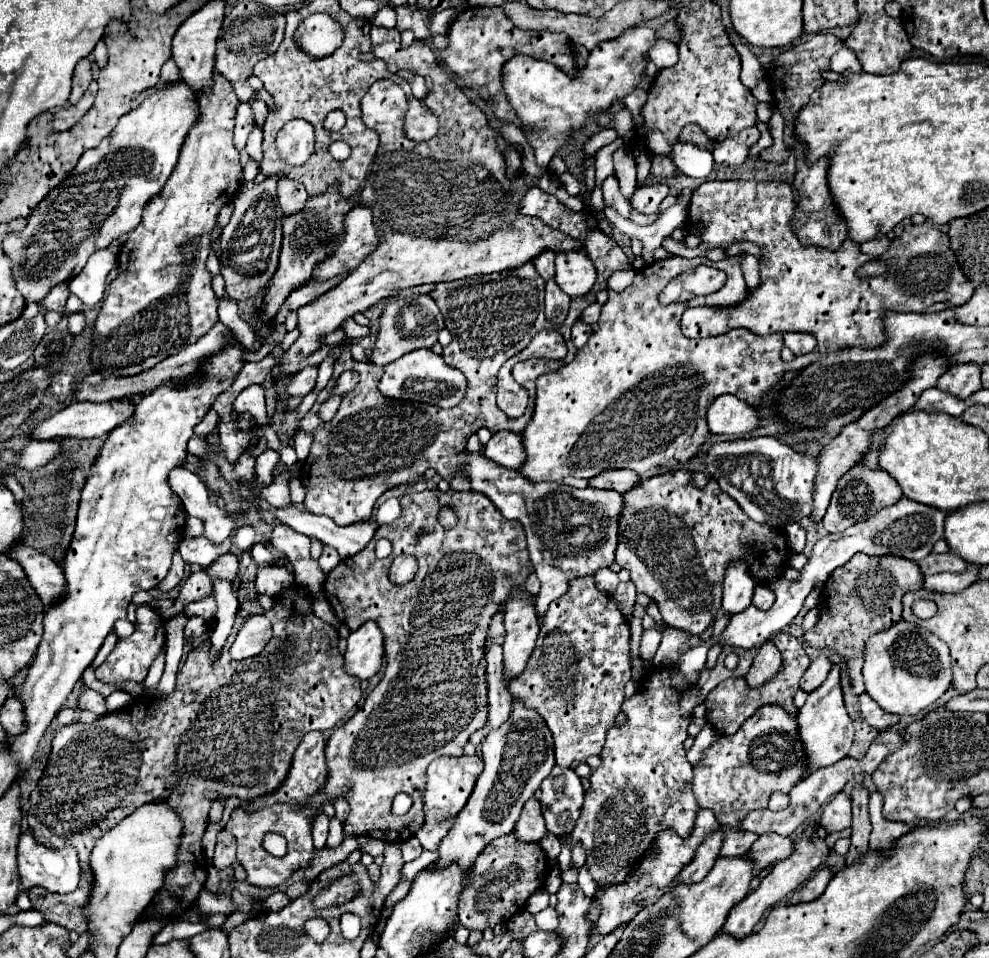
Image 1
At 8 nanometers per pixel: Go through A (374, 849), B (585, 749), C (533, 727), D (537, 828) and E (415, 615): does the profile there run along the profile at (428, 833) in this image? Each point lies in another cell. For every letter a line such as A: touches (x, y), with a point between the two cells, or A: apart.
A: apart
B: apart
C: touches (465, 803)
D: apart
E: touches (425, 785)

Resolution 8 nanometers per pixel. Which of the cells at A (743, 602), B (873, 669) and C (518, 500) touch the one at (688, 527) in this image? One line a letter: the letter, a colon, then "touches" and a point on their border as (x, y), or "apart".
A: touches (726, 571)
B: apart
C: touches (618, 527)

